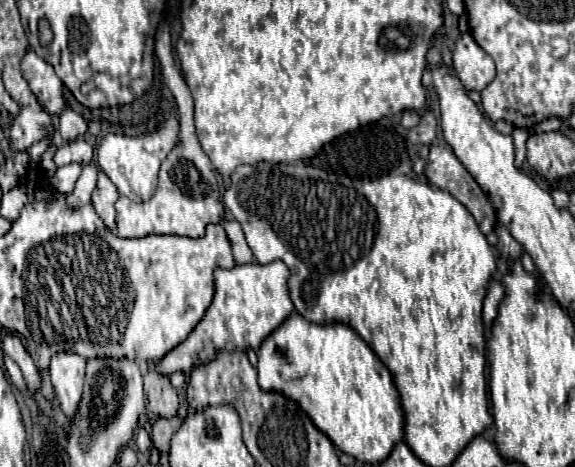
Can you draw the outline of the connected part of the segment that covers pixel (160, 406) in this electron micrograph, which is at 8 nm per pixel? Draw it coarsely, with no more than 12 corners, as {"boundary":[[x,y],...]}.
{"boundary":[[149,370],[143,376],[147,410],[175,416],[179,398],[169,378]]}

